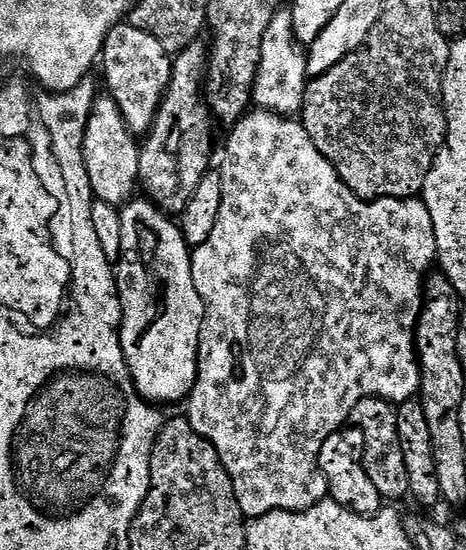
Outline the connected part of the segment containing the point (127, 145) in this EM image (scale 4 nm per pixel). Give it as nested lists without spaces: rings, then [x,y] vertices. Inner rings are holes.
[[[100,96],[93,104],[93,116],[85,134],[85,166],[93,196],[97,201],[106,201],[108,205],[124,207],[134,200],[136,189],[139,189],[141,172],[141,150],[138,138],[112,96]]]

